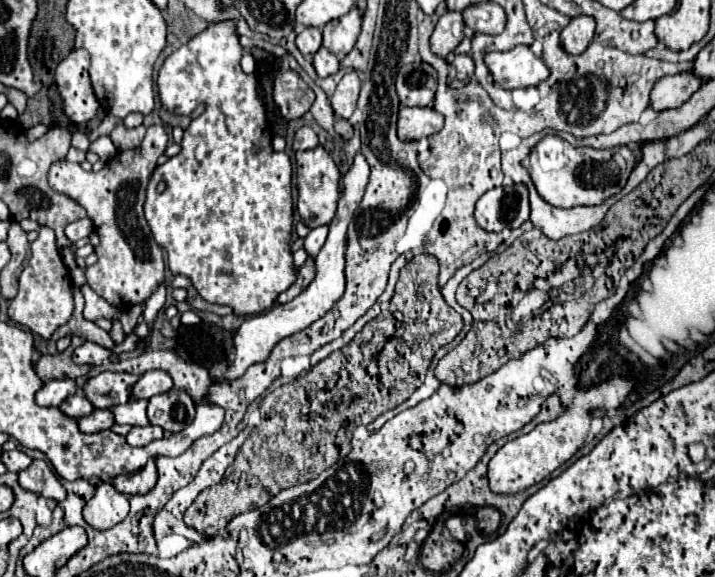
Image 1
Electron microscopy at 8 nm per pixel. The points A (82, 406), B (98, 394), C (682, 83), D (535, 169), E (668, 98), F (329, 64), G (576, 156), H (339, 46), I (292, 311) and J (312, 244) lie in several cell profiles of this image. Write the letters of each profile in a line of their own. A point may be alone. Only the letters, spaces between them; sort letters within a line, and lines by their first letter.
A
B
C E
D G
F
H
I
J

